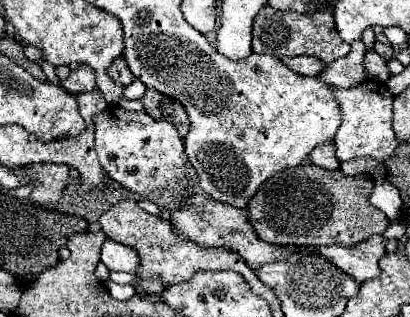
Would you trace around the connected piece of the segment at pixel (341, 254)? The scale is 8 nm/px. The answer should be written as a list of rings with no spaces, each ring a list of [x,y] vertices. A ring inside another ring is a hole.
[[[376,234],[353,247],[331,245],[331,247],[319,247],[317,251],[323,257],[331,259],[331,263],[335,263],[341,271],[355,277],[357,283],[363,283],[369,279],[377,279],[381,275],[379,259],[385,255],[385,245],[387,239],[383,235]]]

